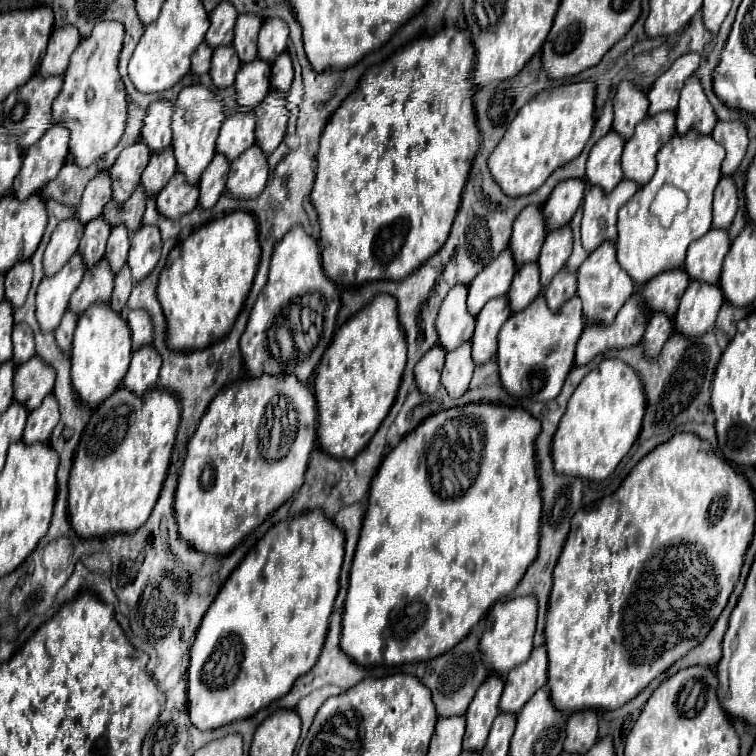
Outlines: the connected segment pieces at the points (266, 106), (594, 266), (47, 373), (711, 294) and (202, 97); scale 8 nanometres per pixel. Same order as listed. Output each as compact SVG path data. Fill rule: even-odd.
M270 91L266 99L254 109L256 113L256 145L264 155L270 155L286 133L288 109L286 95L278 95L278 91Z
M612 241L602 243L596 251L588 255L588 259L576 271L578 275L578 297L584 303L584 317L588 323L610 325L616 313L622 309L626 299L634 293L634 281L616 261L616 245Z
M38 357L26 361L16 367L14 399L22 403L28 411L32 411L42 403L48 393L52 393L54 379L54 369L42 363Z
M690 281L686 293L680 299L680 307L674 317L674 329L690 337L704 335L706 331L714 329L722 303L724 299L718 285Z
M190 85L184 87L174 101L174 115L172 115L172 149L176 157L176 169L186 177L186 183L196 185L200 181L200 175L204 167L212 161L216 149L216 137L220 131L222 121L226 119L222 103L216 99L216 95L206 89L204 85Z

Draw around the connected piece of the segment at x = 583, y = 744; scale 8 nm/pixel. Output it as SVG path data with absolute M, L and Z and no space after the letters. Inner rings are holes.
M578 711L570 715L566 723L566 741L564 751L568 753L586 753L598 737L598 719L594 711Z

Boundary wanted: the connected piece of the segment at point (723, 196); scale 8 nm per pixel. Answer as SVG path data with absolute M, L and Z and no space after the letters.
M722 177L712 203L712 227L714 229L728 229L736 211L738 211L738 193L734 187L732 177Z

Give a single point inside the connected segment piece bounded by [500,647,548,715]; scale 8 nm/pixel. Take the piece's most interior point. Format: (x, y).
(520, 685)

